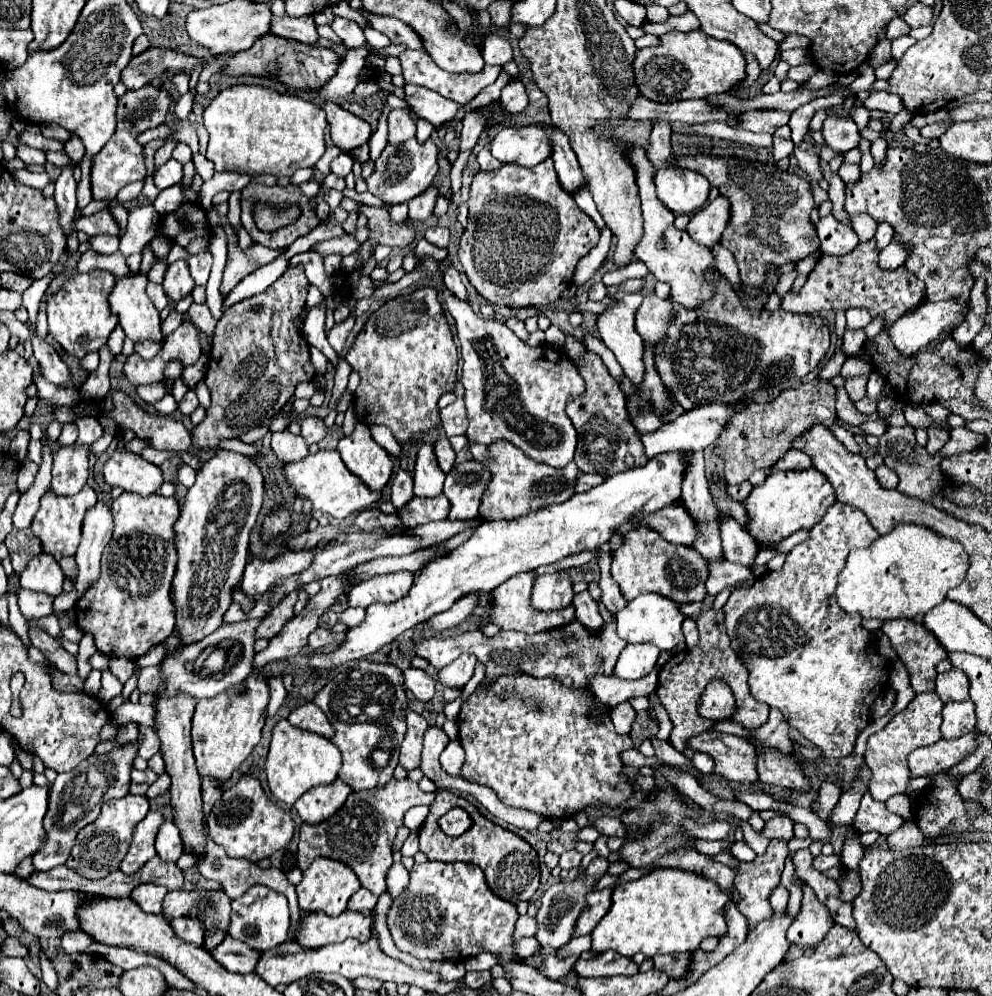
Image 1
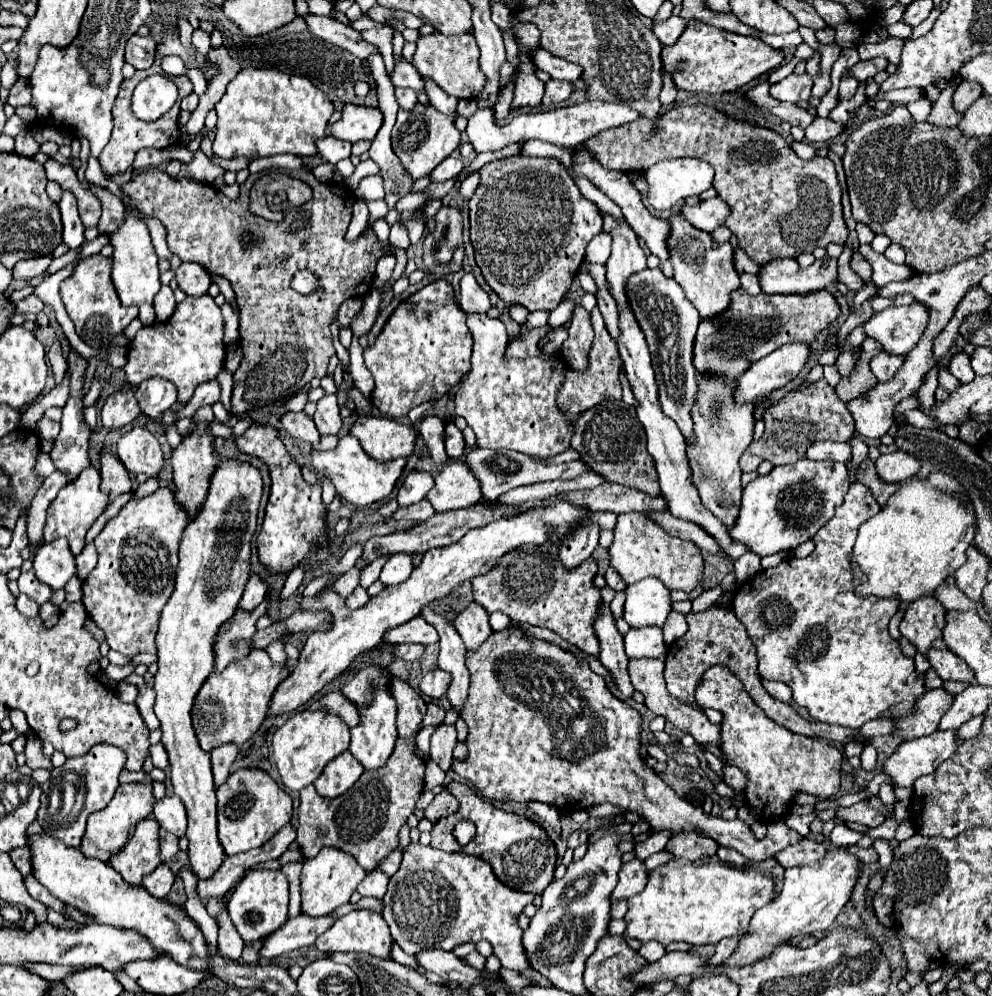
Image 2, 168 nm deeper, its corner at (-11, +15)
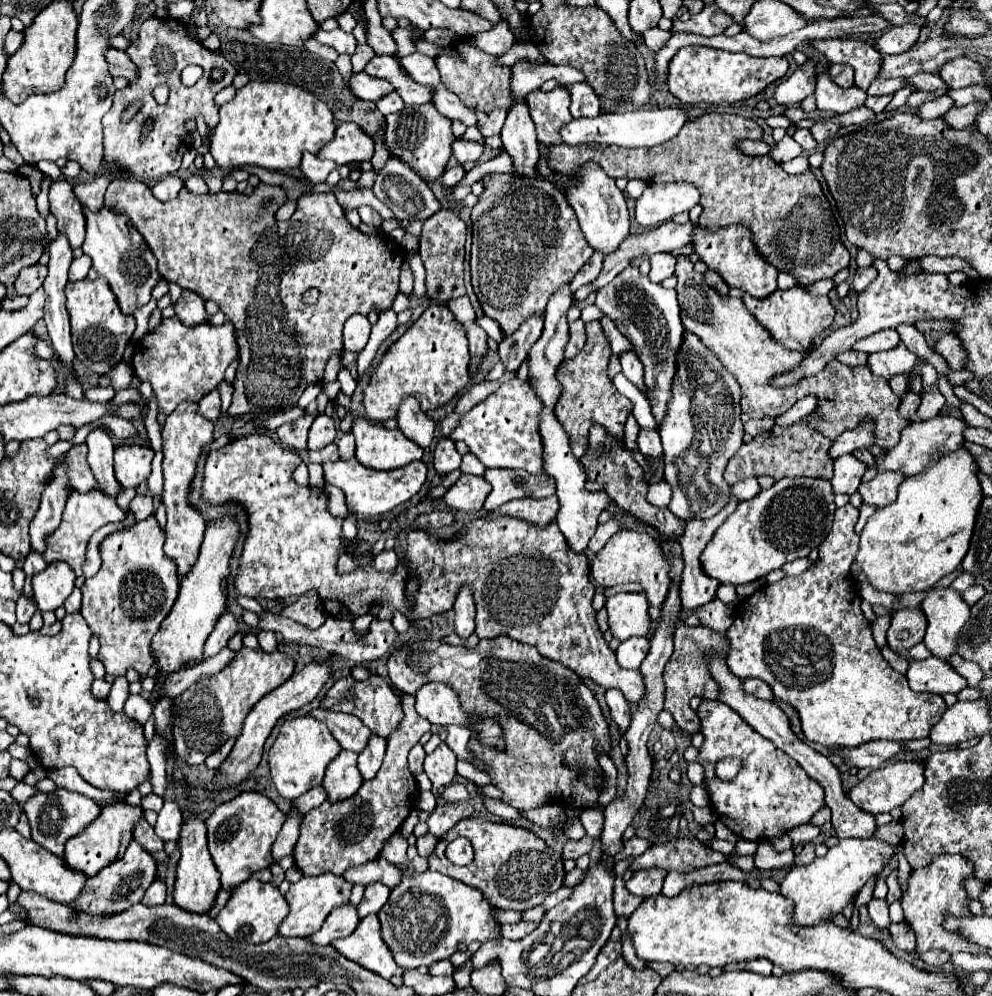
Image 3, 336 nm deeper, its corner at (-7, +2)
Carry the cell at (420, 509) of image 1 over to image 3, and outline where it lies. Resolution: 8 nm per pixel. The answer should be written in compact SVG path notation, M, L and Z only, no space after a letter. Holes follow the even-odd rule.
M460 475L460 479L446 491L442 501L452 511L464 511L464 513L476 513L482 509L484 499L490 493L490 485L476 475Z

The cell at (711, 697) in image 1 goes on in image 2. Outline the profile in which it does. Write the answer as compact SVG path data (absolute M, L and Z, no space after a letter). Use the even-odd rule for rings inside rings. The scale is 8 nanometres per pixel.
M712 666L704 672L696 690L696 704L722 712L720 750L726 766L738 766L746 774L744 800L758 822L770 824L782 820L790 812L794 796L800 792L828 800L840 790L842 754L838 748L776 726L774 720L760 712L728 668Z

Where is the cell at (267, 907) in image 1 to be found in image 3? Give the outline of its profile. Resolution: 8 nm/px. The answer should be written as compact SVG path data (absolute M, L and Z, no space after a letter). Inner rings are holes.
M248 879L240 887L236 887L226 907L216 915L216 923L230 939L258 945L272 939L278 933L278 927L286 915L288 915L288 903L272 883Z

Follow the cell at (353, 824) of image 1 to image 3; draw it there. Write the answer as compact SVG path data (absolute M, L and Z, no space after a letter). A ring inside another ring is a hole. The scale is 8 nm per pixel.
M412 697L402 699L402 707L404 721L400 723L398 733L392 733L392 737L388 737L382 773L378 773L370 781L364 781L358 793L340 803L324 801L326 793L322 791L322 787L314 787L292 801L290 809L296 809L300 815L304 815L300 823L300 837L294 847L296 867L304 875L316 875L324 871L344 875L352 867L374 861L382 853L386 841L400 829L400 825L416 805L420 791L414 775L408 769L406 757L408 751L420 741L420 737L430 731L430 723L416 713Z

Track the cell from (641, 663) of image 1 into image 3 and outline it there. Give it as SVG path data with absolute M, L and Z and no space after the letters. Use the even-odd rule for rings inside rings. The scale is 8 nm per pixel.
M630 637L620 643L616 649L618 665L624 669L640 669L644 657L650 651L650 639L648 637Z

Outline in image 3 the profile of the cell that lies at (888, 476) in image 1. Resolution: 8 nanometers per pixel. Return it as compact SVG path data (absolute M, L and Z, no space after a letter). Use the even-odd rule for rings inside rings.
M884 471L878 473L872 481L866 481L860 485L860 495L862 501L868 505L876 507L886 507L896 501L896 493L900 483L906 479L904 473L894 473L894 471Z

